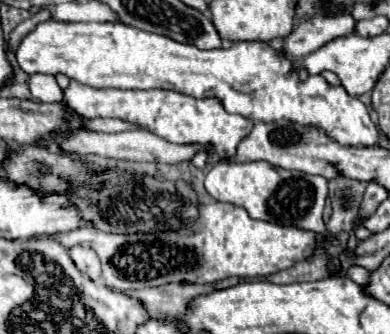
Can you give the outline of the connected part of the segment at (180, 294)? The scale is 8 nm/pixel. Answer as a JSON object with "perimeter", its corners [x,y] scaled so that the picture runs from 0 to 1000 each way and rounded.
{"perimeter":[[[590,829],[559,847],[538,853],[477,853],[477,847],[441,847],[421,853],[410,865],[359,865],[359,871],[333,871],[333,889],[359,895],[385,937],[415,937],[415,943],[462,943],[477,937],[487,919],[487,901],[503,889],[518,889],[523,877],[544,877],[554,865],[585,865],[595,853],[610,853],[626,841],[621,829]]]}

